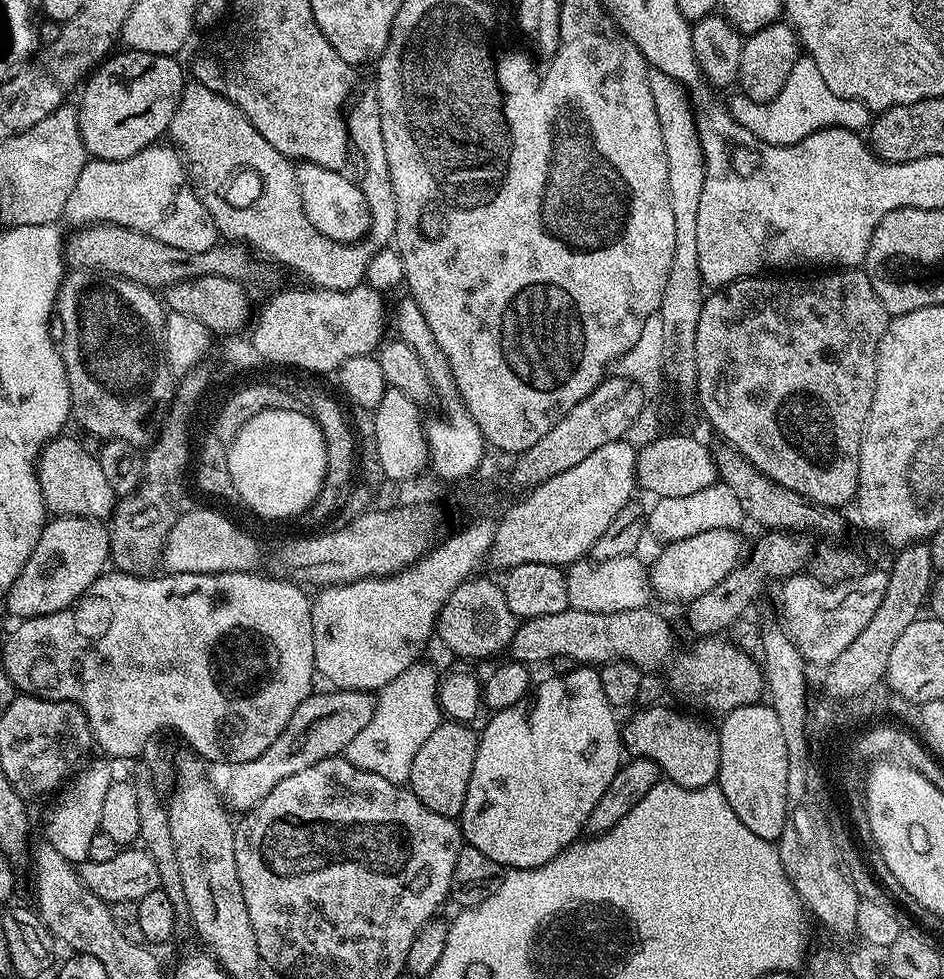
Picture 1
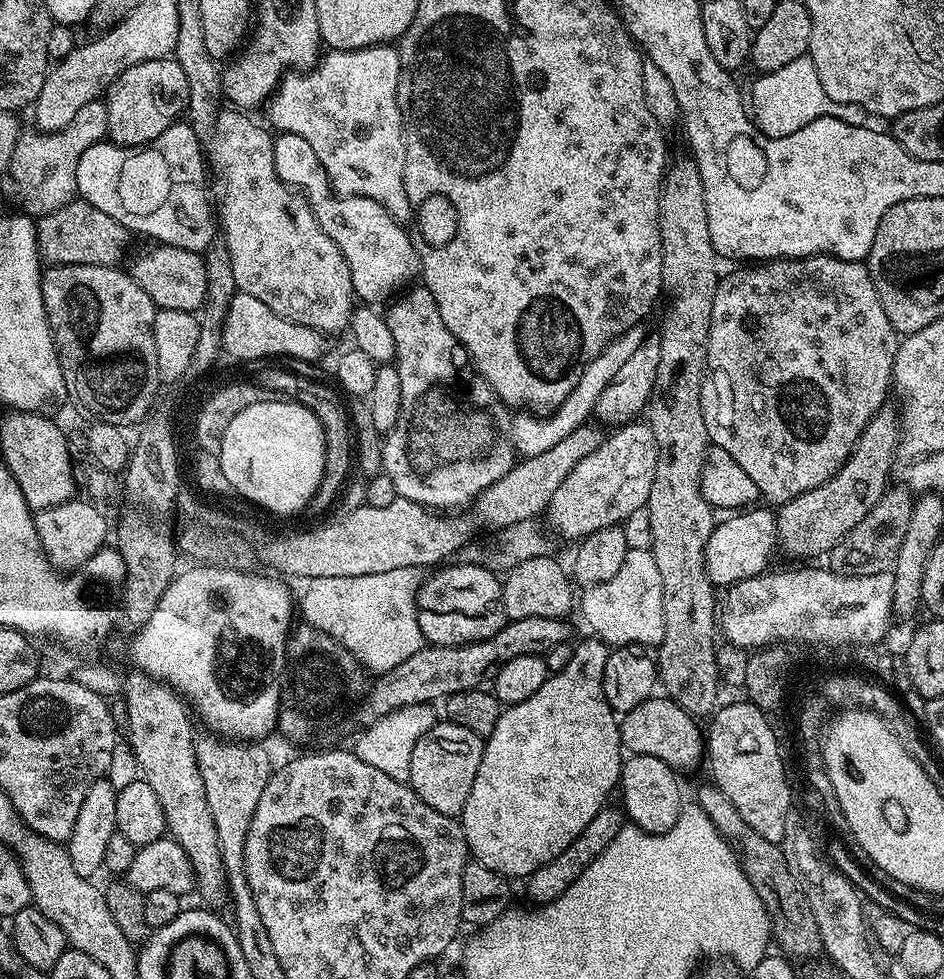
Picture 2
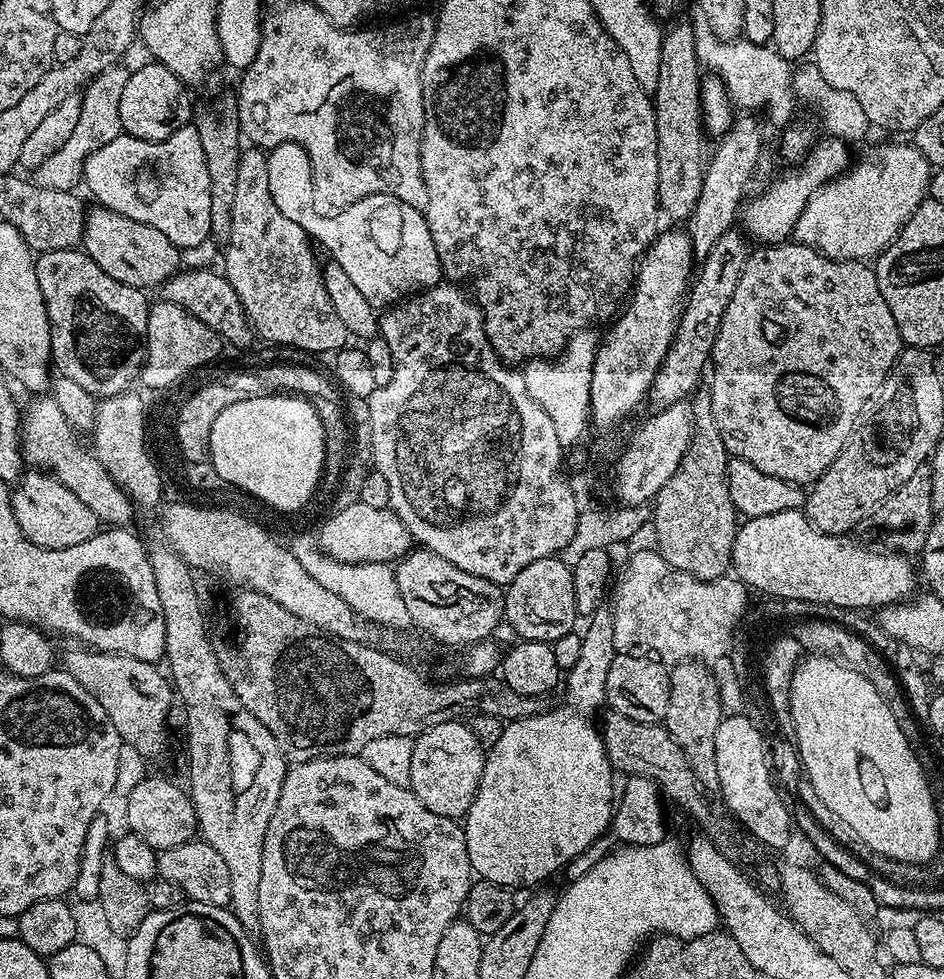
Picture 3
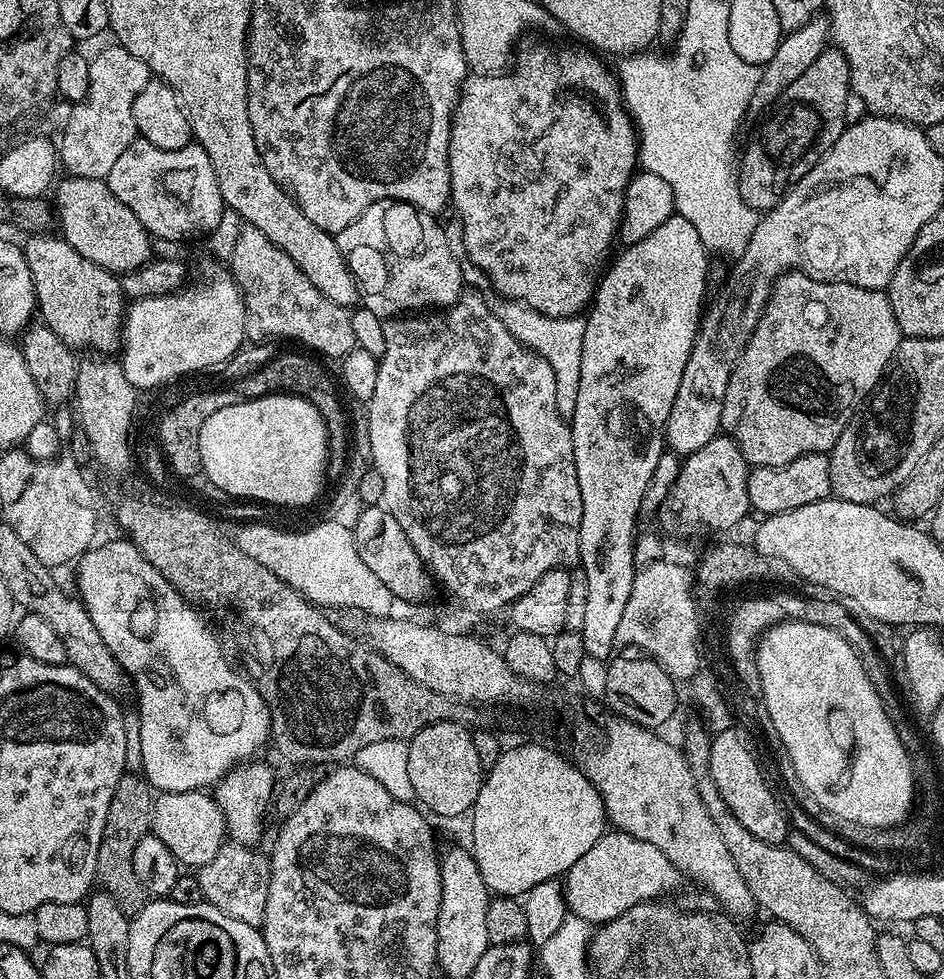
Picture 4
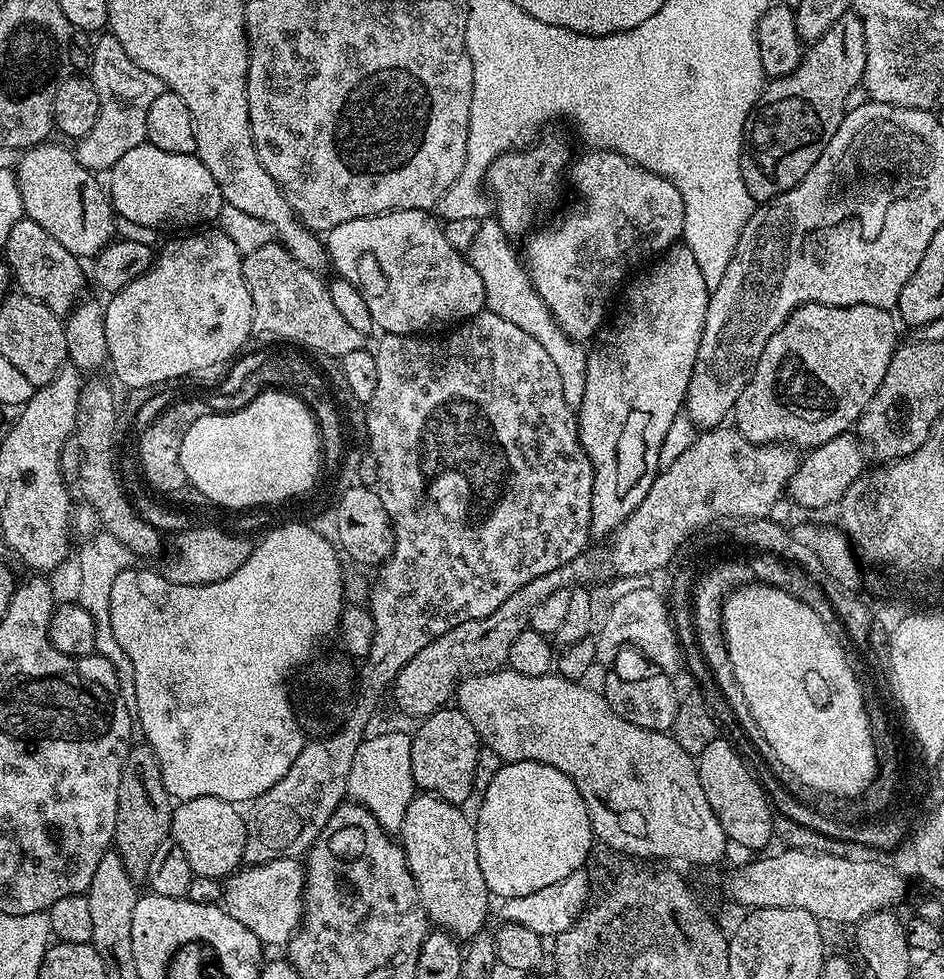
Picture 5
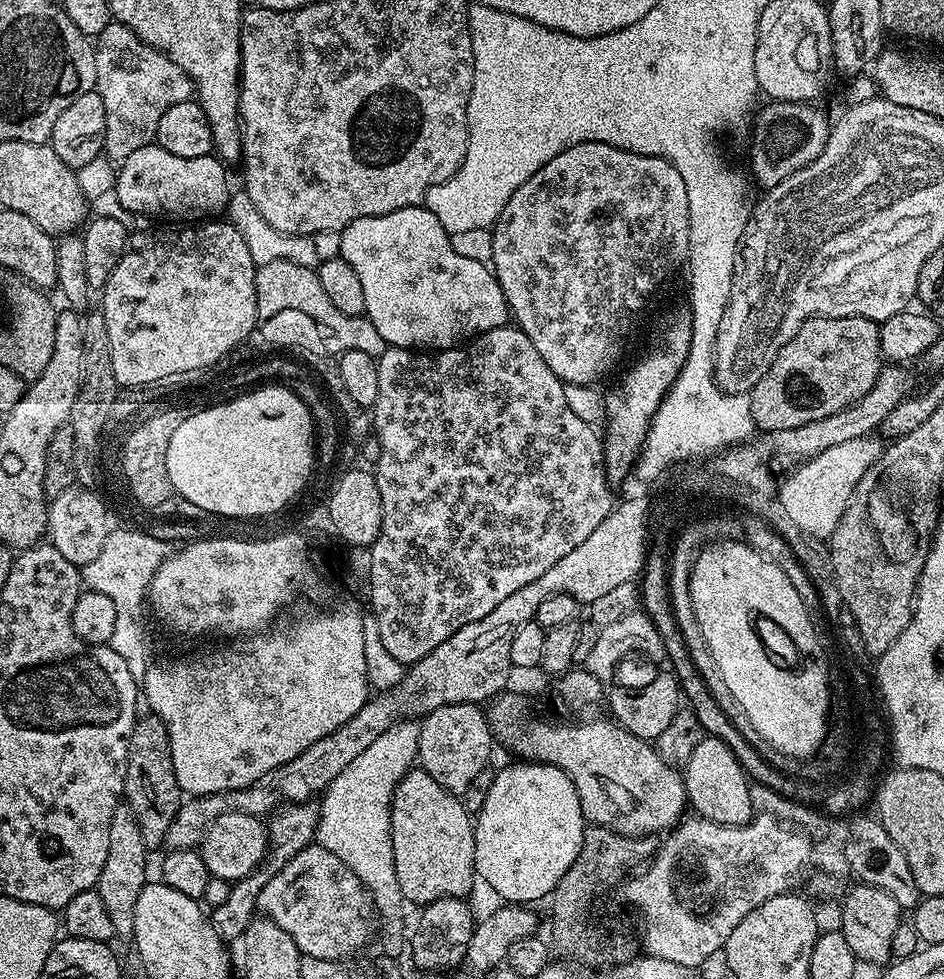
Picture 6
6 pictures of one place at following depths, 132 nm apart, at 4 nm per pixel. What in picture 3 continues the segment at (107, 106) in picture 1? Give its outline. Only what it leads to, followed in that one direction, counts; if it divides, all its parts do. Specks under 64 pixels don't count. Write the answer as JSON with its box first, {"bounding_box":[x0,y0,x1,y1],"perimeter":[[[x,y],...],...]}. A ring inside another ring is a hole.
{"bounding_box":[122,62,194,140],"perimeter":[[[147,62],[141,68],[132,68],[128,73],[126,87],[122,89],[122,126],[124,132],[139,140],[165,140],[194,116],[189,89],[166,66]]]}

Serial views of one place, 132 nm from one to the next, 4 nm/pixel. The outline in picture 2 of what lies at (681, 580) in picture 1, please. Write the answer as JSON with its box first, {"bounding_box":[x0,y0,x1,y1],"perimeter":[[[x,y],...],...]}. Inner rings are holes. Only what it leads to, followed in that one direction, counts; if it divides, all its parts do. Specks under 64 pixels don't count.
{"bounding_box":[704,506,777,586],"perimeter":[[[752,506],[747,510],[737,511],[729,520],[715,525],[704,551],[704,565],[708,578],[716,586],[737,584],[740,580],[754,578],[767,571],[772,560],[772,551],[777,551],[775,511],[767,512],[761,506]]]}

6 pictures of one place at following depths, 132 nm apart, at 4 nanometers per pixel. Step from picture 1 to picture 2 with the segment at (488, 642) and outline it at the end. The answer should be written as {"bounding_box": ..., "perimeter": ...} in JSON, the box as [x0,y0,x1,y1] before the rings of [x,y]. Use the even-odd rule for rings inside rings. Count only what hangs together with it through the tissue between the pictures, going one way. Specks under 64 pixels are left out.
{"bounding_box":[416,563,506,648],"perimeter":[[[483,563],[451,564],[437,567],[416,595],[416,617],[425,641],[445,648],[496,636],[506,623],[501,577]]]}

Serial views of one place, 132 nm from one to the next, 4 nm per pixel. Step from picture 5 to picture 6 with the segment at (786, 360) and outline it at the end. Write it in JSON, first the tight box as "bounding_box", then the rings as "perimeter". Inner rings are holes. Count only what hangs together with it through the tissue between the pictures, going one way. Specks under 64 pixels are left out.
{"bounding_box":[748,316,881,434],"perimeter":[[[815,316],[804,320],[798,334],[778,350],[770,370],[752,387],[748,396],[752,420],[761,433],[767,434],[806,426],[806,422],[818,422],[818,418],[838,414],[838,410],[849,408],[874,386],[881,367],[877,321],[861,316]]]}

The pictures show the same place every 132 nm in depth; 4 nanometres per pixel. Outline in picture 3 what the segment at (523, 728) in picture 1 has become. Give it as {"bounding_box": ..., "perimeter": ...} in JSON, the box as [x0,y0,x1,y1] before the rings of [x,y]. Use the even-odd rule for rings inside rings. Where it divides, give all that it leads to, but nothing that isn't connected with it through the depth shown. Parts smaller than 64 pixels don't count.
{"bounding_box":[462,606,618,890],"perimeter":[[[601,606],[592,613],[587,624],[588,629],[583,629],[580,638],[582,650],[578,653],[578,662],[566,672],[568,689],[564,692],[564,705],[505,723],[502,738],[487,749],[480,785],[467,816],[462,820],[473,873],[479,879],[501,884],[509,890],[543,885],[547,876],[555,872],[557,875],[571,859],[605,835],[613,818],[614,769],[604,753],[604,740],[600,737],[597,721],[592,721],[596,707],[605,703],[606,674],[610,674],[610,662],[618,655],[614,646],[612,613]]]}

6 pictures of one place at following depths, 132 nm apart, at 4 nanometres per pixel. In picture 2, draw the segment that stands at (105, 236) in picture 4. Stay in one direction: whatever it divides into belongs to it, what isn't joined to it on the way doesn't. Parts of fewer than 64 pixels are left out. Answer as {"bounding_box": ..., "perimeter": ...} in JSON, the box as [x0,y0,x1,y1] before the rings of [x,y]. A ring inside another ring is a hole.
{"bounding_box":[126,242,206,313],"perimeter":[[[159,242],[153,248],[140,252],[126,264],[126,271],[146,294],[156,303],[157,309],[182,310],[195,313],[203,305],[206,298],[206,266],[201,253],[182,250],[178,246],[170,246]]]}

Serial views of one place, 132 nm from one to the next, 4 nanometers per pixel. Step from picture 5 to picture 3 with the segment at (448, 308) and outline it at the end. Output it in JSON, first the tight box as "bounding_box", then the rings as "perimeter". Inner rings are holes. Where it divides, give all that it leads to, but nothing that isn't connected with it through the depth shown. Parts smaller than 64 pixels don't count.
{"bounding_box":[266,142,441,310],"perimeter":[[[284,142],[282,146],[267,149],[266,155],[268,157],[266,170],[270,170],[270,198],[274,198],[274,206],[278,206],[278,210],[282,210],[282,214],[286,218],[290,218],[290,222],[298,222],[298,226],[305,228],[309,237],[321,249],[324,247],[332,255],[329,256],[331,263],[342,266],[342,270],[346,270],[346,274],[354,282],[355,288],[377,310],[387,309],[393,302],[399,302],[441,283],[440,255],[434,246],[434,238],[430,238],[430,226],[421,209],[406,206],[406,202],[402,202],[390,194],[370,194],[353,204],[344,204],[341,207],[341,212],[336,212],[333,216],[323,216],[316,209],[318,197],[312,181],[310,158],[304,147],[294,142]]]}

